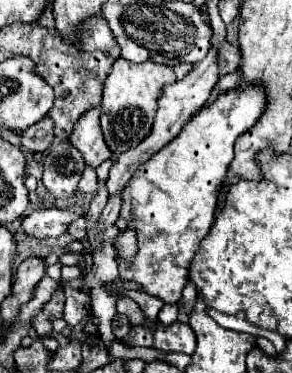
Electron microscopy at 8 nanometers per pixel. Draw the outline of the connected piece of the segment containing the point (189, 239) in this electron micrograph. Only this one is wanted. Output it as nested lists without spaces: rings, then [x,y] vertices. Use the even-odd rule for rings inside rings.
[[[245,86],[239,90],[229,90],[221,94],[213,104],[203,108],[191,118],[177,138],[173,138],[161,152],[157,152],[149,162],[145,162],[131,178],[123,190],[123,206],[115,226],[119,230],[133,228],[137,234],[137,254],[131,260],[117,258],[121,280],[137,282],[143,292],[163,300],[165,304],[175,304],[181,298],[181,290],[187,284],[189,264],[199,250],[199,242],[207,236],[217,208],[217,190],[227,174],[227,166],[233,158],[233,144],[239,134],[247,132],[259,114],[263,114],[265,92],[261,86]]]

